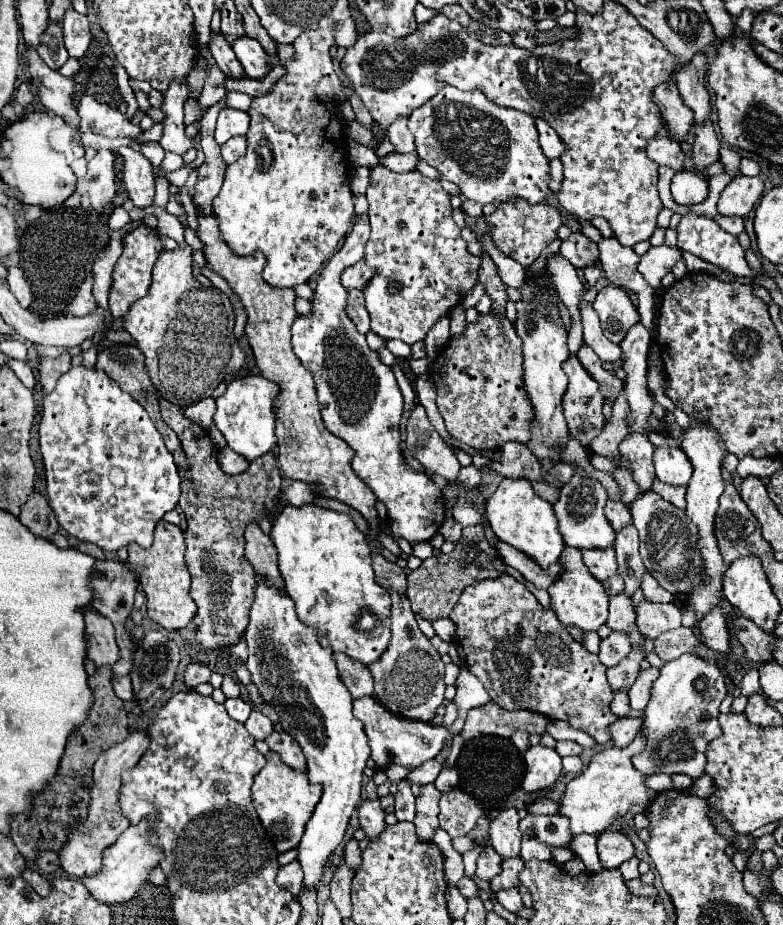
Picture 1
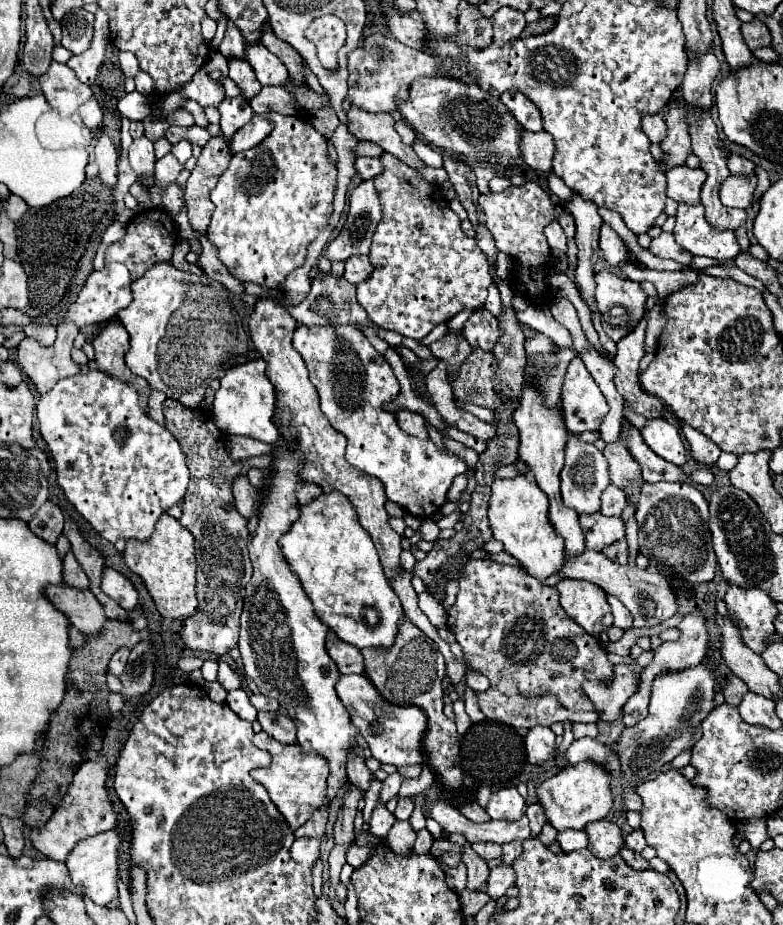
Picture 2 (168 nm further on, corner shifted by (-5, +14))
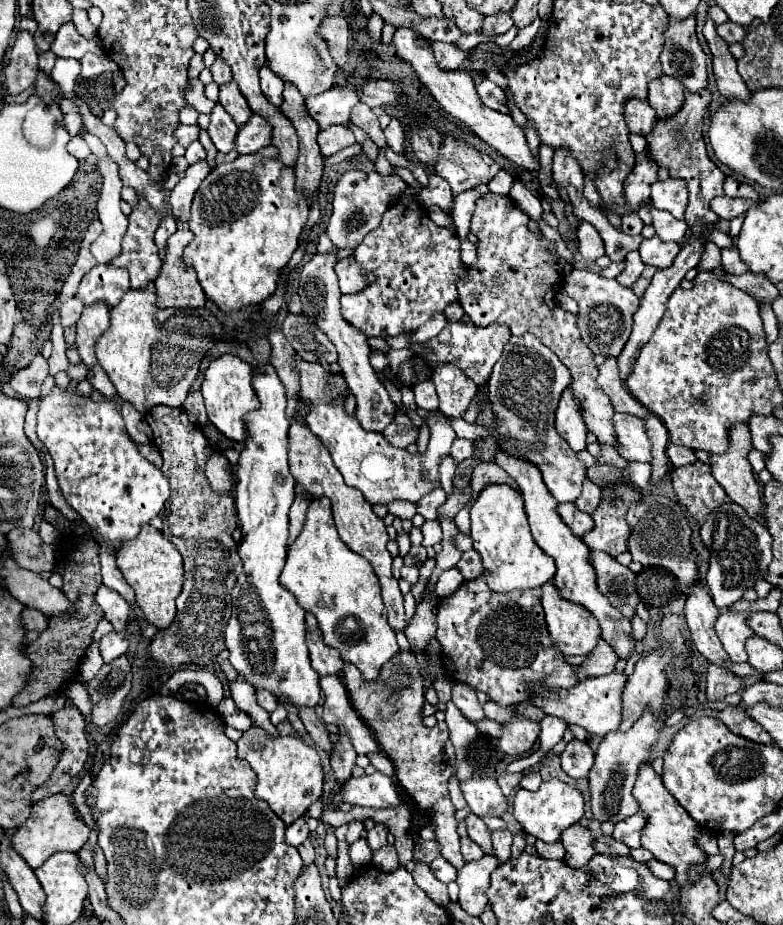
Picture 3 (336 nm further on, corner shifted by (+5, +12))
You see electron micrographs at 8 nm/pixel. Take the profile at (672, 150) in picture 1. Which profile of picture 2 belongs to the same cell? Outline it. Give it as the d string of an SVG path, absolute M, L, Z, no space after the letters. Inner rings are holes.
M662 113L642 115L642 131L648 135L652 143L660 143L666 137L666 123L662 119Z

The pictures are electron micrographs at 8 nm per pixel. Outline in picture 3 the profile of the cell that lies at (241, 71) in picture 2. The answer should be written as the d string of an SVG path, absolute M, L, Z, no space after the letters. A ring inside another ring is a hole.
M236 81L220 85L220 105L234 117L236 125L246 123L252 115L248 101L244 99L244 95L240 95L240 89L236 87Z

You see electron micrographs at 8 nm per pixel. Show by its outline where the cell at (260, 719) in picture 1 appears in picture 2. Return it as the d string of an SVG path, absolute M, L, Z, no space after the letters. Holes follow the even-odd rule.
M250 695L250 701L258 711L278 711L280 707L276 699L270 699L266 695Z

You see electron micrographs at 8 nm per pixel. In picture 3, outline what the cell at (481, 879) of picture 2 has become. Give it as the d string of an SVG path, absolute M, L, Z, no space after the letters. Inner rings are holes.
M410 649L398 651L396 657L392 657L380 669L380 675L372 681L362 679L360 671L352 667L352 663L346 663L342 671L346 679L346 689L352 697L352 705L360 715L364 715L362 719L372 727L384 753L394 761L398 783L406 789L416 807L432 809L436 841L442 845L442 857L456 869L464 867L464 859L460 853L460 837L456 833L458 823L454 819L454 807L448 795L448 779L452 775L452 767L444 753L444 743L448 741L450 733L444 721L436 723L434 727L426 727L422 723L422 705L426 703L426 691L416 653L412 653Z

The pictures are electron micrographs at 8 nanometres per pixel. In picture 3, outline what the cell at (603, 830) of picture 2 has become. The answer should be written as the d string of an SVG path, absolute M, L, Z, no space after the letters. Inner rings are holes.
M578 823L572 825L572 827L568 827L568 829L562 833L560 841L562 841L564 847L566 847L566 857L564 857L564 861L566 861L570 867L574 867L574 869L584 867L584 865L596 855L594 847L592 847L594 837L592 837L590 829L586 829L586 827L578 825Z

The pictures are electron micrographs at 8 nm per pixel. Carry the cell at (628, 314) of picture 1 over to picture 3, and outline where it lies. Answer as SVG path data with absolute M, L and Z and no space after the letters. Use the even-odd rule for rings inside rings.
M574 269L564 285L566 293L578 303L578 329L582 333L582 341L594 351L602 355L620 355L628 335L632 331L632 317L638 309L640 299L632 293L632 289L622 287L616 279L604 279L592 271Z

